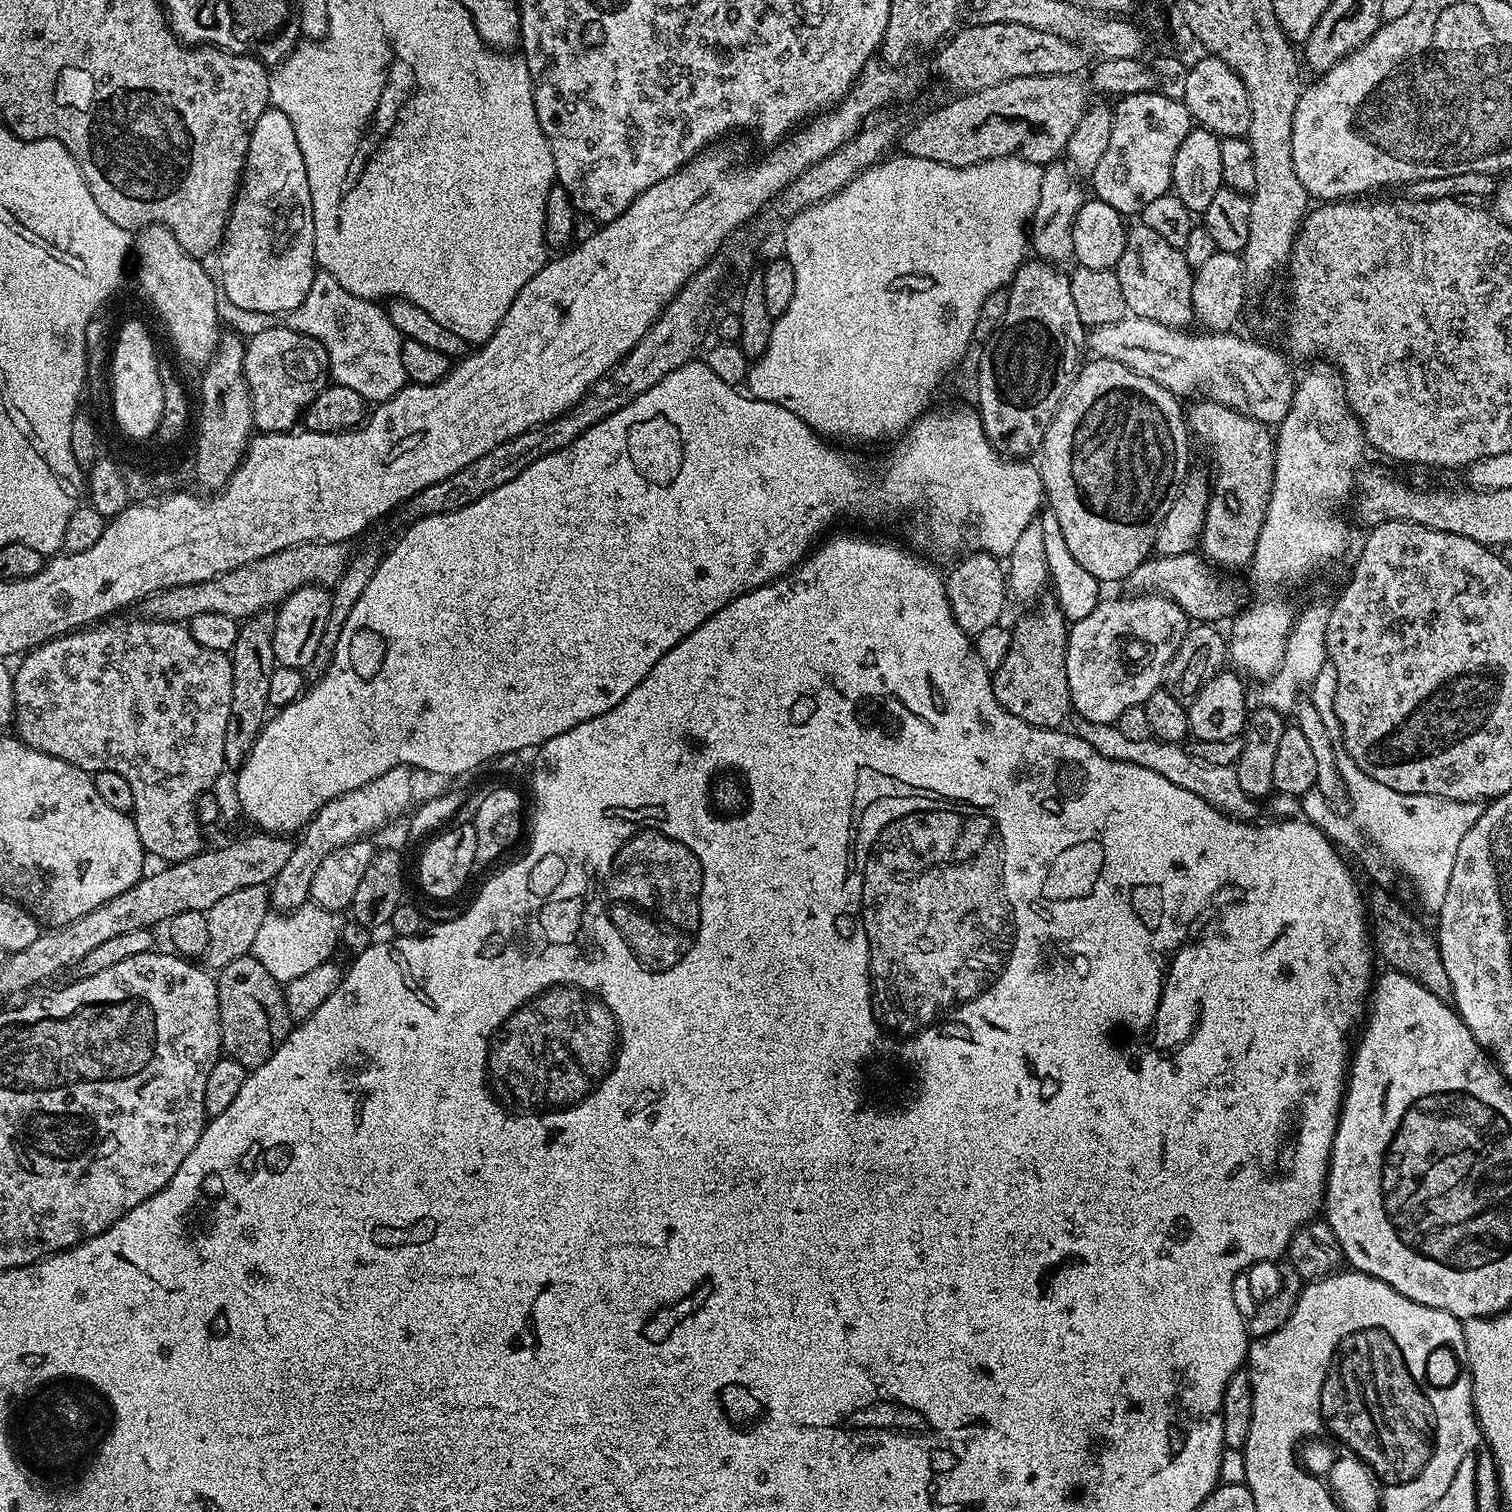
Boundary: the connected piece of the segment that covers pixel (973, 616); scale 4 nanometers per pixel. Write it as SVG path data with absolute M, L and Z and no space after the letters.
M969 552L955 561L956 569L947 573L944 585L946 598L950 602L950 610L954 614L954 622L962 626L967 636L982 634L989 626L1001 623L1004 612L1004 599L1009 599L1006 568L997 557L985 552Z

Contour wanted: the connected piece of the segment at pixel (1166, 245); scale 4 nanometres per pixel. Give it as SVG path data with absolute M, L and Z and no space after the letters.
M1142 222L1131 225L1126 234L1126 250L1118 258L1115 274L1122 286L1124 307L1138 318L1150 318L1150 322L1162 322L1171 328L1181 330L1193 323L1192 277L1194 270L1186 262L1181 249L1170 246L1170 242L1150 230Z

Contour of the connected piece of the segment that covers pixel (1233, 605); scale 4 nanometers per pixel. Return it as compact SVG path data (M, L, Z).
M1199 551L1173 556L1157 555L1149 558L1127 578L1127 587L1136 594L1169 596L1188 617L1196 622L1221 622L1235 617L1241 611L1240 592L1232 580L1216 576L1217 569Z

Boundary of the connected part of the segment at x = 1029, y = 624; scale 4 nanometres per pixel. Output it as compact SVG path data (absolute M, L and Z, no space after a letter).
M1055 595L1043 597L1012 628L1010 650L1006 662L991 673L994 698L1014 718L1022 718L1030 726L1059 729L1072 712L1070 682L1066 682L1066 646L1070 622L1062 614Z

